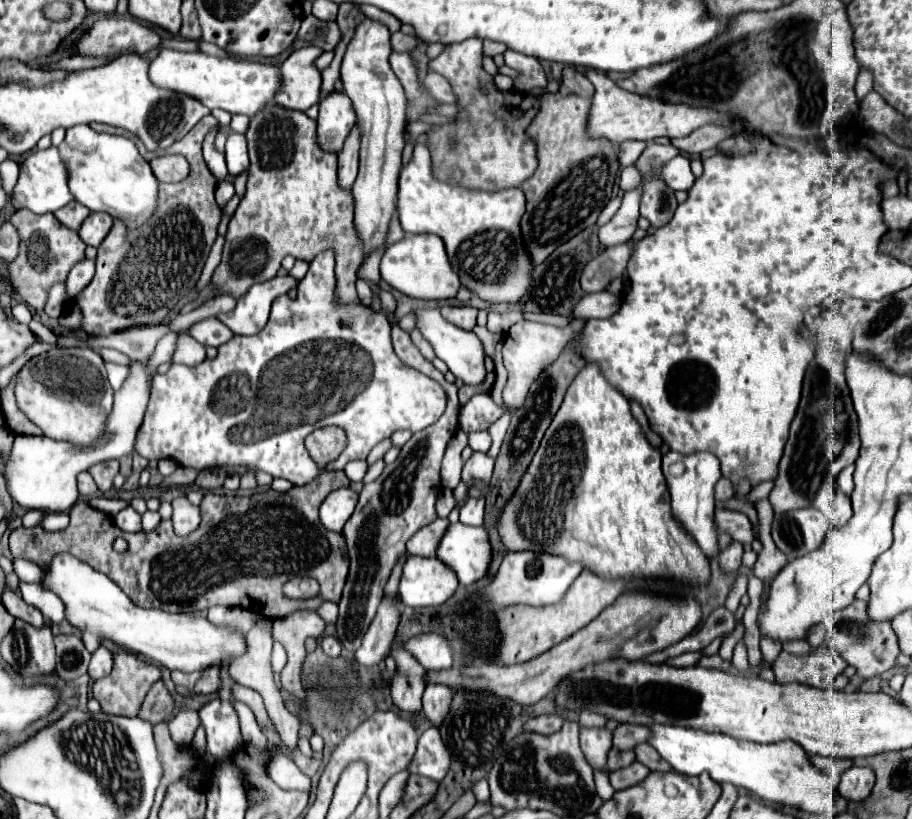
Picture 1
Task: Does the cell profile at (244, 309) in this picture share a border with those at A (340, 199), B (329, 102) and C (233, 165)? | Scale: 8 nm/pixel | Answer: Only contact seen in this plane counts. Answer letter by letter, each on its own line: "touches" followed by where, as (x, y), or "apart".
A: touches (255, 284)
B: apart
C: apart

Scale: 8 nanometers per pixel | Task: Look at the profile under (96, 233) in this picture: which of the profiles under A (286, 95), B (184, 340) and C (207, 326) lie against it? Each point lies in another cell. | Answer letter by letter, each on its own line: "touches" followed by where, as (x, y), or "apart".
A: apart
B: apart
C: apart

